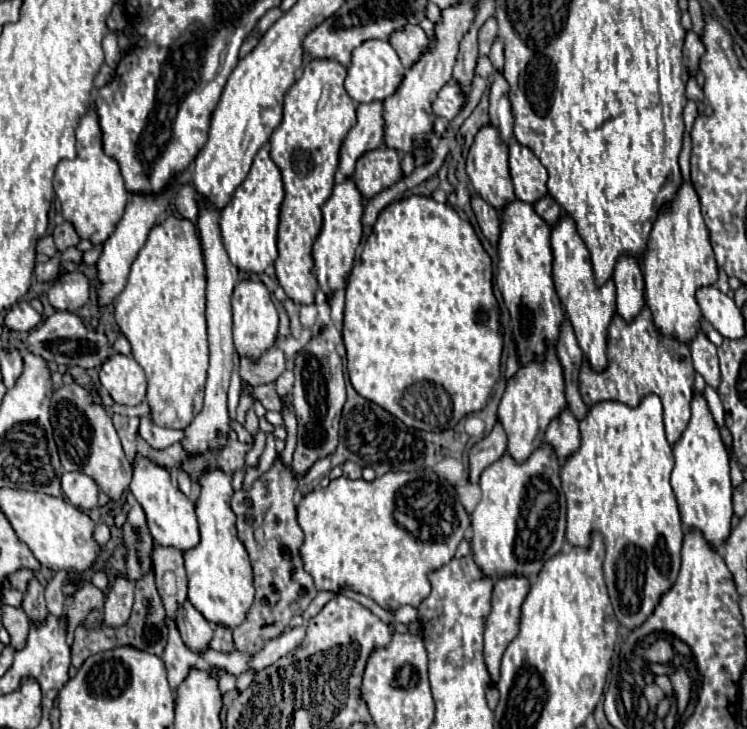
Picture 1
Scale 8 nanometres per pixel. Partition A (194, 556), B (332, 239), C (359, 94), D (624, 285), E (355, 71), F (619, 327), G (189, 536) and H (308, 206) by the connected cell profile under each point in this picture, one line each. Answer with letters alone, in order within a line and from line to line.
A
B
C E
D
F
G
H

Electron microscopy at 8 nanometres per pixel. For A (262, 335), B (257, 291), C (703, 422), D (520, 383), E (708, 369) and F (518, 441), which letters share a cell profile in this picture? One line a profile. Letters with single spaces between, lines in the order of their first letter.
A B
C
D F
E

